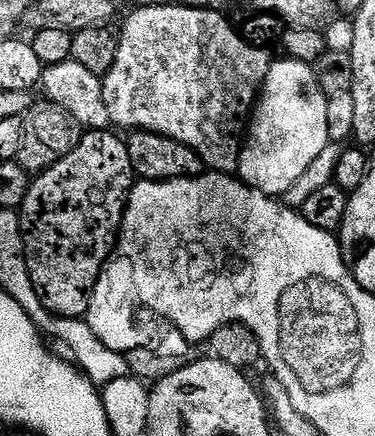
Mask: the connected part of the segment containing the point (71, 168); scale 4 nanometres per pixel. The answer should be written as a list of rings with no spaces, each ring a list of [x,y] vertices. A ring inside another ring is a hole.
[[[111,129],[107,130],[89,130],[81,137],[78,145],[67,154],[58,164],[54,164],[43,174],[35,175],[34,181],[28,187],[28,195],[24,201],[22,209],[19,211],[20,225],[24,232],[24,256],[28,260],[28,271],[32,277],[34,288],[42,300],[42,304],[52,314],[57,314],[60,318],[83,319],[88,312],[88,302],[92,298],[92,289],[100,278],[100,272],[104,269],[113,249],[114,243],[120,232],[120,225],[124,222],[124,209],[128,206],[128,197],[132,195],[134,185],[134,175],[132,165],[130,164],[130,152],[128,143],[123,137],[112,134]]]

